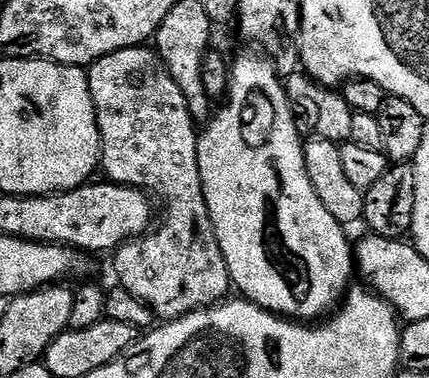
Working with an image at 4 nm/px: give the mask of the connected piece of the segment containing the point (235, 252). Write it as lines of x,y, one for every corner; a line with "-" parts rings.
243,55
230,64
229,72
231,83
224,107
214,112
215,120
213,115
199,135
201,185
217,245
221,245
234,290
242,298
292,321
322,320
344,302
353,283
353,249
343,232
344,224
332,217
321,205
321,197
313,193
305,169
304,140
287,100
284,80
281,75
279,79
274,65
259,55

